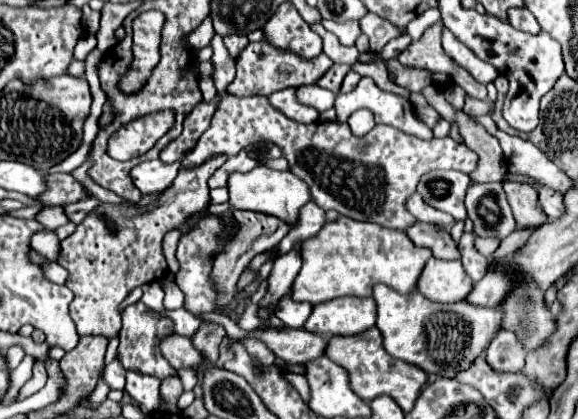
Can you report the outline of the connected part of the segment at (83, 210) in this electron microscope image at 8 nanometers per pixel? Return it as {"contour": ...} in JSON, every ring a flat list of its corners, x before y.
{"contour":[[88,197,88,199,84,199,84,201,78,201,78,203,70,203,70,205,66,205,66,213,68,213,68,217,70,217,74,223,82,223,84,217,86,217,92,209,96,209,98,205,100,205,98,199]]}

